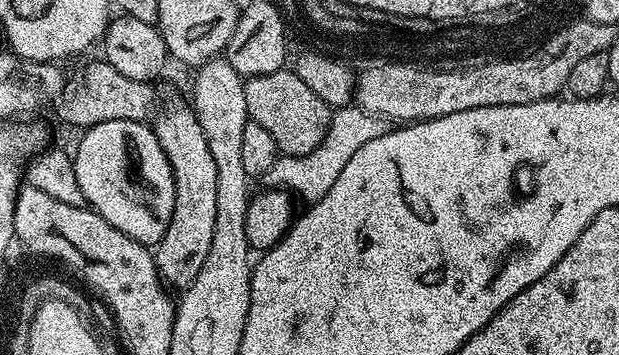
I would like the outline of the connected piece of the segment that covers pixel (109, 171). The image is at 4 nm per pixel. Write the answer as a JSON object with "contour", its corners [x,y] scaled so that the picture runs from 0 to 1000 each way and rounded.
{"contour":[[[176,338],[139,358],[132,377],[118,454],[136,572],[202,665],[233,687],[257,682],[279,608],[283,521],[249,363],[237,344]]]}

